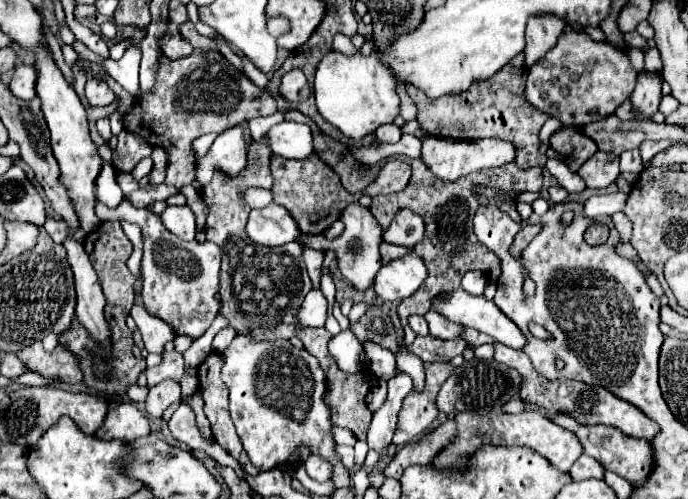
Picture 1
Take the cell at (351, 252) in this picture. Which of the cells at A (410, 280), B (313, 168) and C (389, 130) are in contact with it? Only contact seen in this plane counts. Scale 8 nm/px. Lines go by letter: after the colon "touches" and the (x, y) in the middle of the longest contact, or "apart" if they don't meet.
A: touches (376, 274)
B: touches (347, 207)
C: apart

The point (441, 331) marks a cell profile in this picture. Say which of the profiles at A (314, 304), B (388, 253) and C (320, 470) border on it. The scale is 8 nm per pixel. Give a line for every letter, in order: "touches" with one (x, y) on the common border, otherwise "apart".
A: apart
B: apart
C: apart

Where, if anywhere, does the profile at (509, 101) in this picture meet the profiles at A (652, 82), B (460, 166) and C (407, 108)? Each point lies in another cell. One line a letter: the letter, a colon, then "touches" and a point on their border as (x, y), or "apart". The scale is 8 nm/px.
A: apart
B: touches (477, 139)
C: touches (412, 101)

